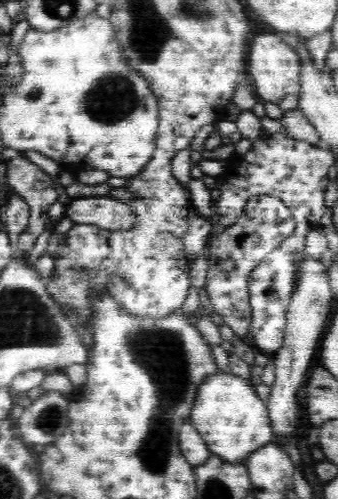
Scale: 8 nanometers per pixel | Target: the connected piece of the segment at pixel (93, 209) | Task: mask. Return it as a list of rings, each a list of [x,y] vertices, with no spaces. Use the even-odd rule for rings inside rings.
[[[107,195],[72,199],[63,214],[76,224],[92,224],[111,231],[130,229],[134,225],[130,204]]]

